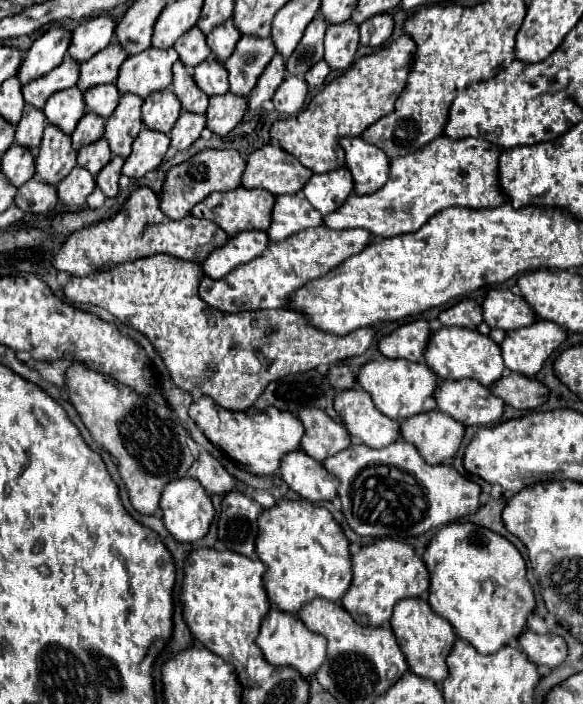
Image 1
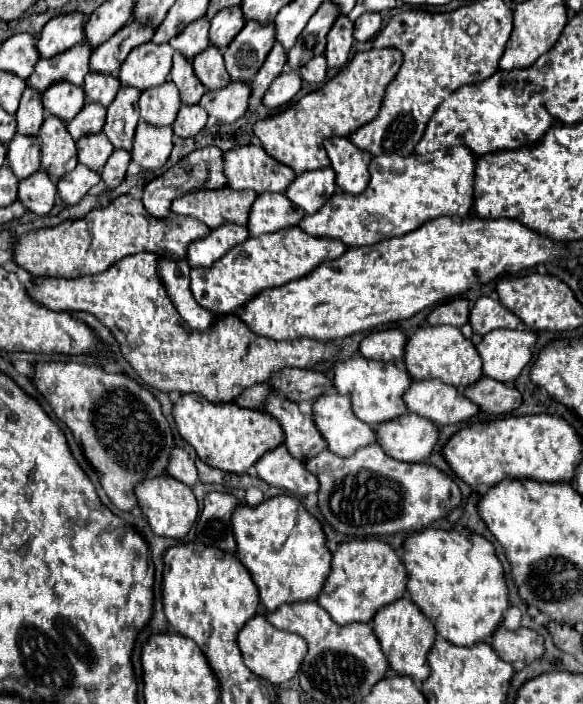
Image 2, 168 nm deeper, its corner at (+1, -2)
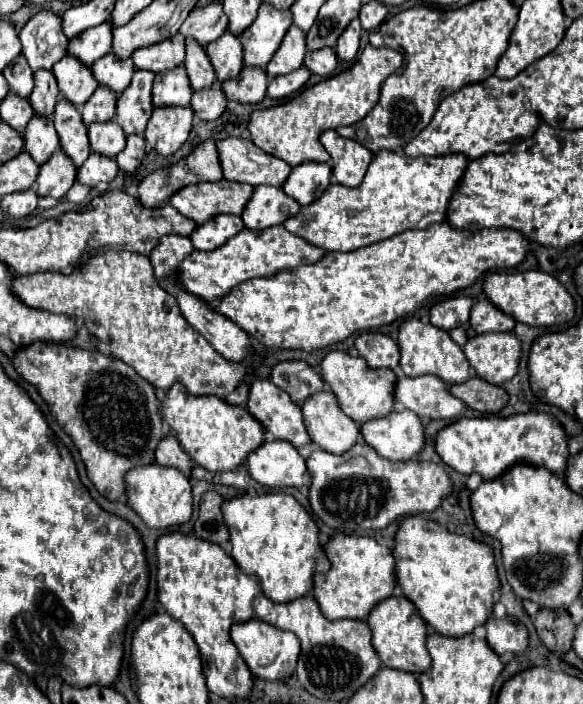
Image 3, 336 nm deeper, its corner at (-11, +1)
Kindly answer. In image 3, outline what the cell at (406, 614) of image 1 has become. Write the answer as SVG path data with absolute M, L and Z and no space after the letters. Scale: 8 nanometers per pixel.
M394 594L380 604L376 604L368 618L366 618L370 630L372 630L372 646L376 654L380 654L382 666L396 668L402 672L410 674L420 674L428 670L430 664L430 654L426 650L426 624L422 618L416 614L414 606L404 598L402 594Z

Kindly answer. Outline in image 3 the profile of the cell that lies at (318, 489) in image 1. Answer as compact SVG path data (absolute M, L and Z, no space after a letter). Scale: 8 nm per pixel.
M266 440L248 454L246 458L248 474L270 488L288 488L288 486L308 486L310 474L306 470L306 460L296 452L288 442Z

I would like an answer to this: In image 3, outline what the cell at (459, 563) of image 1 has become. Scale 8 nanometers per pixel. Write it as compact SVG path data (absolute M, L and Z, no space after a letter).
M416 514L398 524L392 556L396 558L396 584L422 620L438 634L464 636L476 626L484 626L488 616L492 616L494 592L500 582L494 554L486 544L466 534L448 532L446 526Z

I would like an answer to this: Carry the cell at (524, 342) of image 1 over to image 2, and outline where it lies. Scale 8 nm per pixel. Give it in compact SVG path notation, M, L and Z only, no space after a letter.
M496 329L488 335L484 335L482 343L476 345L482 361L484 361L484 375L492 377L502 383L514 383L516 377L522 373L522 369L530 363L532 359L532 347L538 343L538 333L530 329Z

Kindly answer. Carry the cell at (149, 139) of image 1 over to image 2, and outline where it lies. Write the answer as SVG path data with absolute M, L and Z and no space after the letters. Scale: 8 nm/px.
M140 123L136 127L136 137L134 137L134 149L132 161L140 165L144 171L156 171L160 169L172 151L172 129L156 129L152 125Z

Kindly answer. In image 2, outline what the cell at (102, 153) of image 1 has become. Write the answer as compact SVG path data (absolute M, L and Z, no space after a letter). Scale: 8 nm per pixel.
M104 133L86 135L76 145L78 145L78 161L92 171L100 171L114 151L112 143L108 141L108 137L104 137Z

